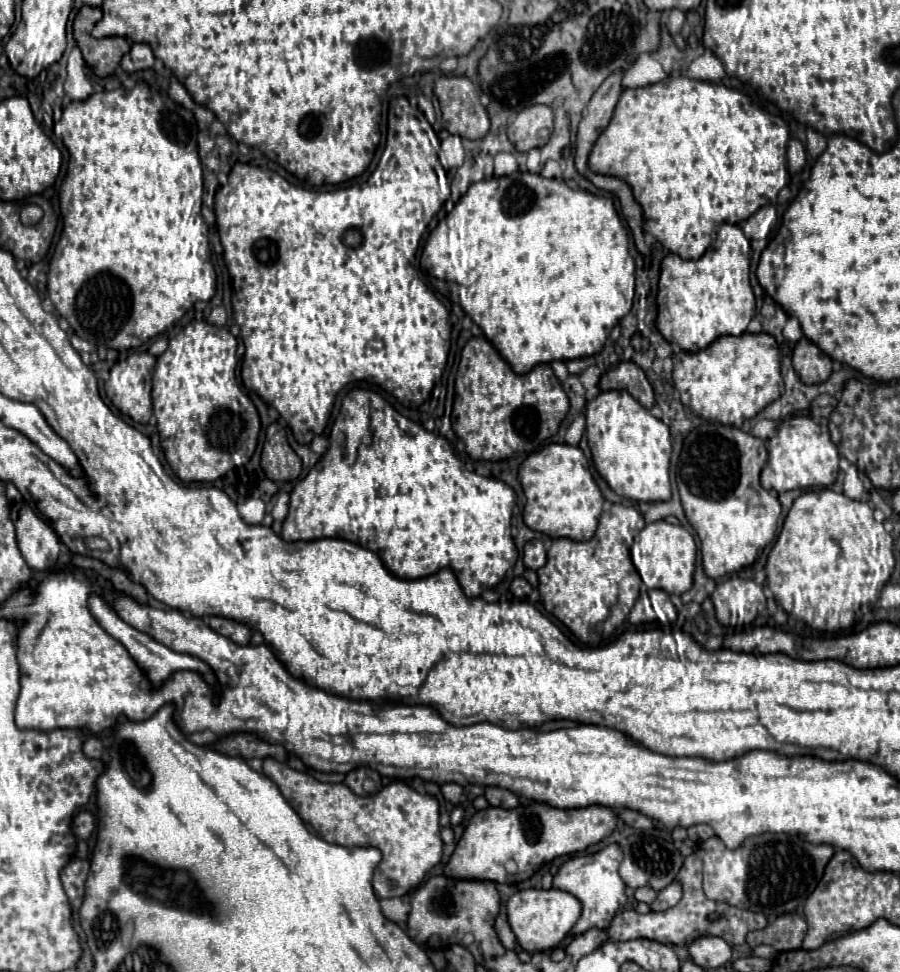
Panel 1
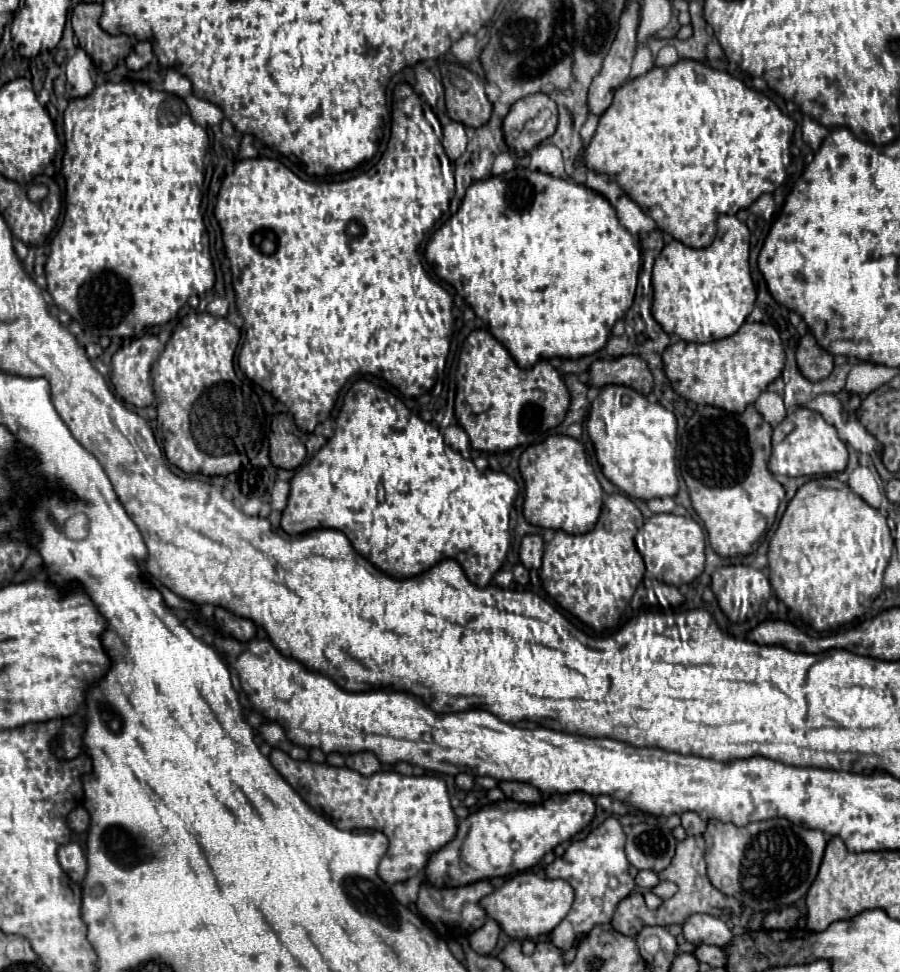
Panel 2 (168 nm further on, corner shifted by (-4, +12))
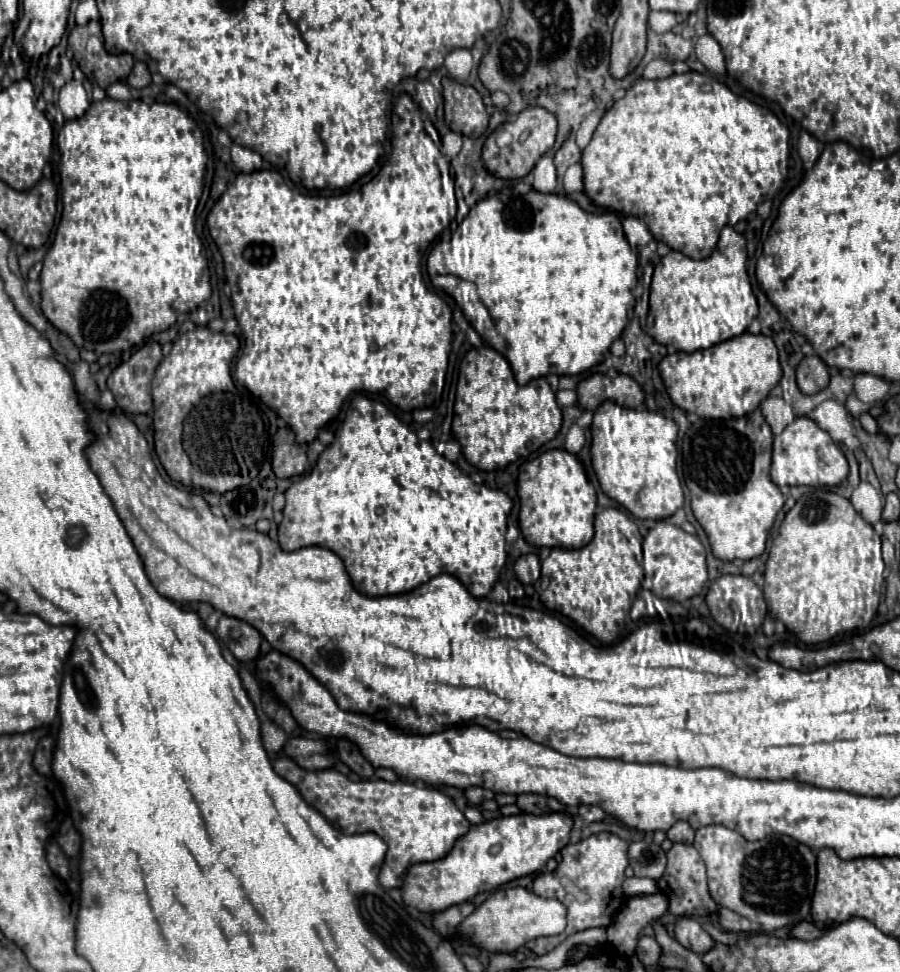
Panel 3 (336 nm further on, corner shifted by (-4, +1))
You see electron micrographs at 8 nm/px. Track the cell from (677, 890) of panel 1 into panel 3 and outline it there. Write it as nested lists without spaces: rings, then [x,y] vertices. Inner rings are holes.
[[[663,893],[629,897],[623,909],[619,909],[615,921],[607,929],[607,939],[625,955],[633,955],[639,931],[653,919],[659,919],[667,911],[667,897]]]

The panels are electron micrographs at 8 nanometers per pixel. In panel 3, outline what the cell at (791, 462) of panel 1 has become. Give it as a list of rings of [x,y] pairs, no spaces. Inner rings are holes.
[[[797,417],[791,425],[783,429],[783,433],[775,435],[773,441],[773,465],[771,479],[783,485],[839,485],[849,475],[849,465],[833,439],[819,429],[809,417]]]

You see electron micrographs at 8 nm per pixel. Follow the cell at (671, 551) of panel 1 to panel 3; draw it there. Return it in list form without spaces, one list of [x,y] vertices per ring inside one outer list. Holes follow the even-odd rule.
[[[659,521],[643,539],[643,589],[655,593],[663,599],[685,601],[701,593],[707,583],[707,565],[705,565],[705,547],[695,535],[685,533],[681,527]]]

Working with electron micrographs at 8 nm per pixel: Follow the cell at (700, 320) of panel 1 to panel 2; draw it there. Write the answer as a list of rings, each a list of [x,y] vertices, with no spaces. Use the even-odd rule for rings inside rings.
[[[721,216],[717,224],[717,236],[707,248],[689,248],[677,240],[669,242],[655,258],[653,266],[653,318],[667,332],[685,342],[713,342],[727,338],[739,330],[749,312],[755,306],[755,286],[749,272],[749,230],[735,216]]]

